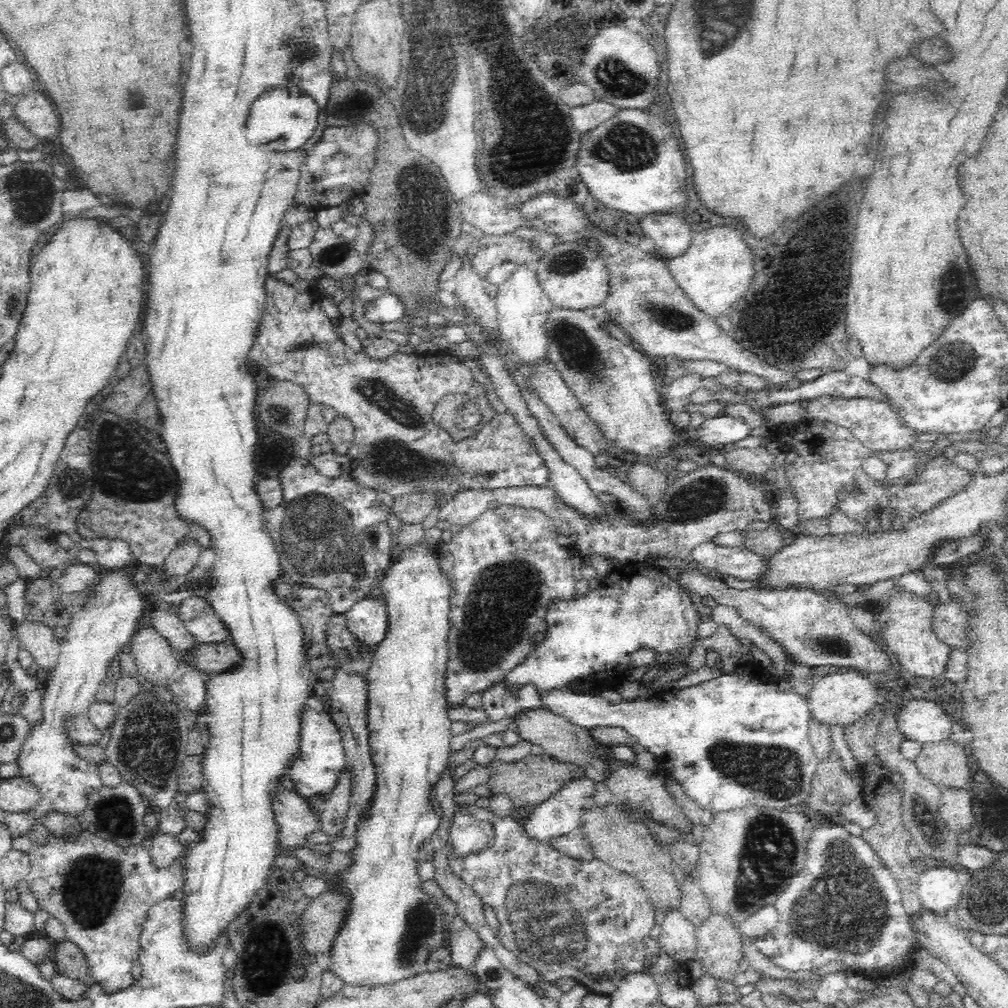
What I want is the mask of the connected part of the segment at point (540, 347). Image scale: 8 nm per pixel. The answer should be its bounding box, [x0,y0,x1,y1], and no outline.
[493,266,553,366]

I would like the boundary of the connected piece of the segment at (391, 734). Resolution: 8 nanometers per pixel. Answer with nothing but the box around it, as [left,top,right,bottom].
[330,539,454,985]

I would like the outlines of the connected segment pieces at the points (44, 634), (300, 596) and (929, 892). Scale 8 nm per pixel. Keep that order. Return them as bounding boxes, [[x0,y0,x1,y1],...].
[[14,622,61,672],[279,583,333,660],[920,864,971,916]]

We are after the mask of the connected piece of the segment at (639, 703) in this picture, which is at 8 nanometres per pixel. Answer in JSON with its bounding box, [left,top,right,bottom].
[541,665,820,811]

